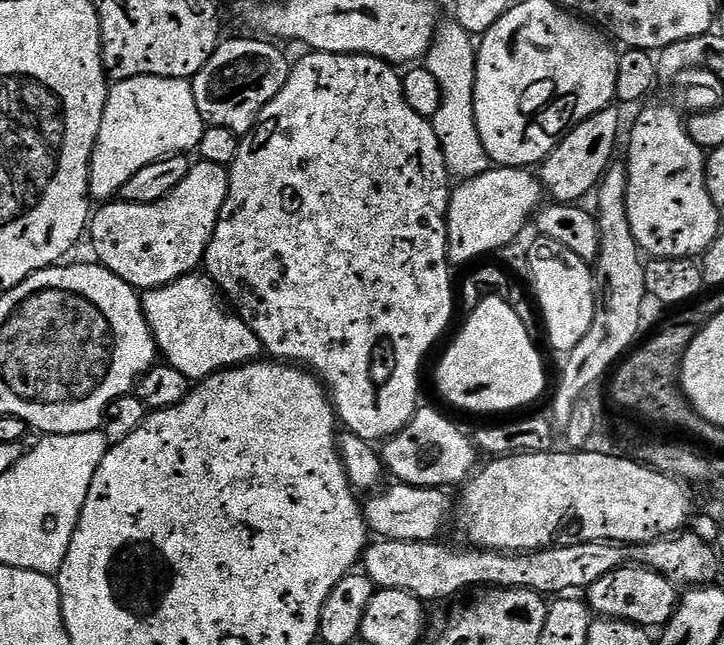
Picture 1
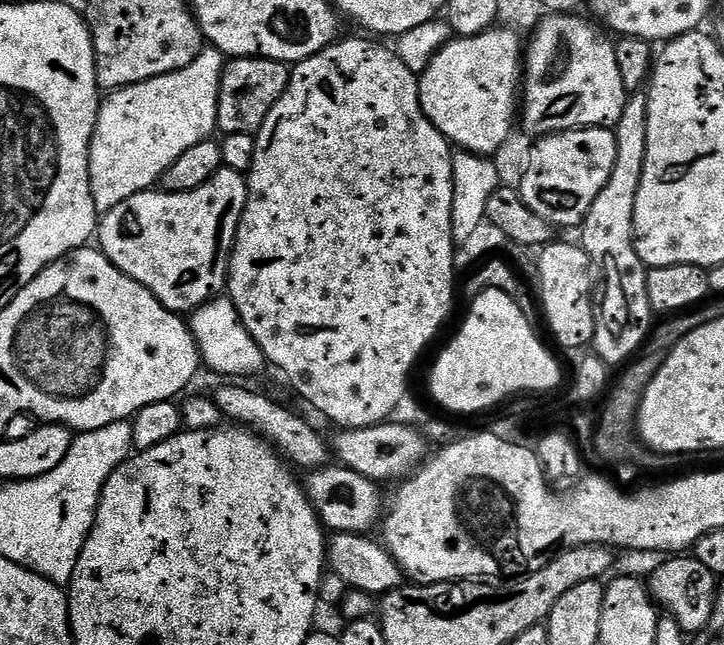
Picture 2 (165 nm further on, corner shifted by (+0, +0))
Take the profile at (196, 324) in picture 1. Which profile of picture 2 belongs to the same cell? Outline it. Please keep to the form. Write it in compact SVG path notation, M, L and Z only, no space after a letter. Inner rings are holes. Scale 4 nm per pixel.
M227 295L215 296L191 313L190 327L203 367L224 376L220 378L244 378L240 376L252 376L266 368L258 342L254 342L254 338L246 330L234 302Z

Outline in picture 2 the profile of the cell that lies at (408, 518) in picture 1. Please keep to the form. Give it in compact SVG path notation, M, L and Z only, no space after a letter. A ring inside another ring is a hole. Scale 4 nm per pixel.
M343 466L317 468L307 473L306 491L308 501L314 506L321 524L329 533L358 532L371 533L372 527L379 525L382 520L382 504L380 508L381 485L368 480L360 473Z

